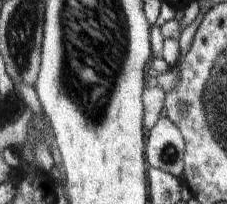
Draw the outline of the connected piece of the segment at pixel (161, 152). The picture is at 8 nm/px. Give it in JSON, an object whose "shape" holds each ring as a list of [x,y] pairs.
{"shape":[[[161,117],[145,140],[146,165],[182,179],[185,143],[178,126]]]}

